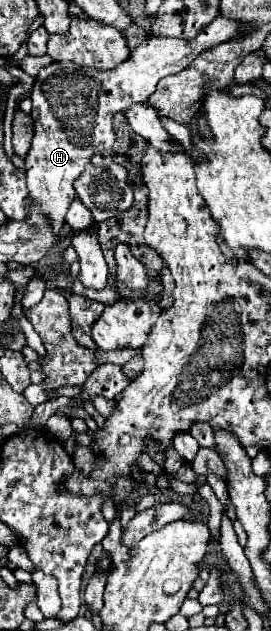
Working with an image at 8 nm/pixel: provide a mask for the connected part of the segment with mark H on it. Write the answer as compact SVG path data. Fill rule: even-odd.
M216 17L192 41L152 37L148 43L138 45L130 53L128 61L110 71L78 67L70 61L50 63L48 67L40 69L32 87L30 115L34 121L34 139L24 159L26 181L32 199L32 209L28 213L30 223L40 225L40 217L46 215L54 231L58 231L76 195L72 183L76 181L76 177L80 177L80 173L92 161L94 155L110 151L116 141L112 117L134 103L144 103L154 93L162 77L182 71L202 51L212 49L214 45L228 41L232 37L238 37L242 31L244 29L240 27L240 23L230 21L226 17Z

